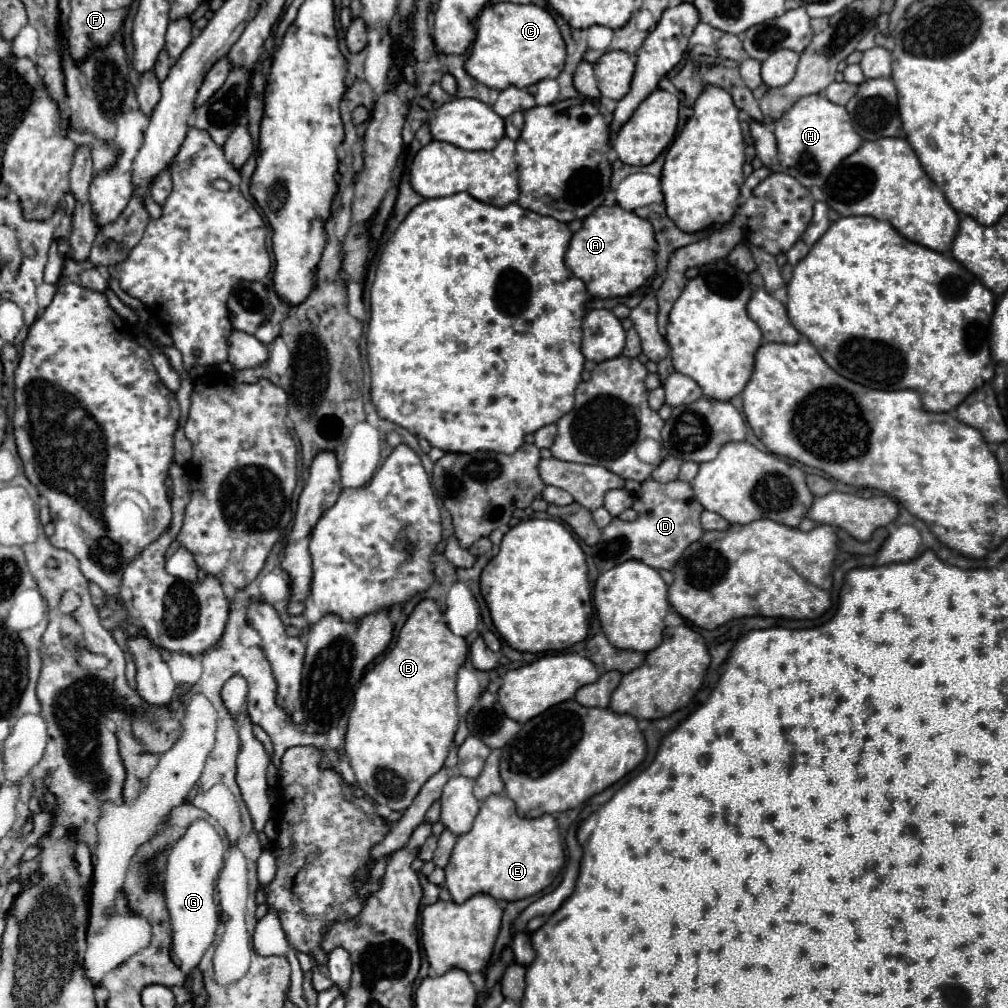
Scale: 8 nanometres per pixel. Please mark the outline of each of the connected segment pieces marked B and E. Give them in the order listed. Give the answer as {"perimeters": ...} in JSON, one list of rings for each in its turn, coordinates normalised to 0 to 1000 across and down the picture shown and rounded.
{"perimeters":[[[[418,595],[398,623],[392,641],[358,673],[342,728],[342,748],[348,754],[354,778],[374,798],[386,800],[388,804],[404,804],[418,780],[439,762],[453,726],[451,675],[453,665],[463,653],[463,645],[461,633],[449,629],[439,617],[439,609],[432,595]]],[[[485,790],[463,827],[453,829],[447,853],[441,859],[443,881],[451,895],[481,885],[491,893],[517,893],[543,881],[561,857],[557,827],[547,808],[517,812],[503,790]]]]}

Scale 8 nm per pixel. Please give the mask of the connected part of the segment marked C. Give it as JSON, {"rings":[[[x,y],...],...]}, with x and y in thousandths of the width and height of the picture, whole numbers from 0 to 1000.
{"rings":[[[493,2],[481,6],[473,22],[473,38],[463,71],[485,87],[523,87],[539,77],[553,77],[561,65],[561,42],[549,16],[531,4]]]}

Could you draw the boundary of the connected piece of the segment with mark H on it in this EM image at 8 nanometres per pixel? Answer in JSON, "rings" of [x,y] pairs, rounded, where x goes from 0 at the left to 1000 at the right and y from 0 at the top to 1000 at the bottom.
{"rings":[[[805,93],[791,99],[775,119],[769,121],[769,137],[773,147],[773,167],[791,177],[799,187],[816,187],[824,171],[836,157],[854,145],[854,135],[846,129],[838,105],[824,103],[818,95]]]}

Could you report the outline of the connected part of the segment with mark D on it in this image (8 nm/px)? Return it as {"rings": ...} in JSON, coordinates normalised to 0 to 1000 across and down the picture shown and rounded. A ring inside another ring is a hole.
{"rings":[[[644,474],[630,490],[630,500],[638,500],[636,504],[630,502],[630,506],[634,508],[632,516],[618,518],[614,514],[608,514],[606,520],[598,524],[596,538],[588,542],[588,556],[592,563],[600,567],[622,556],[636,556],[650,565],[668,565],[678,546],[697,532],[693,518],[697,502],[689,496],[686,480],[676,476],[656,480]]]}

